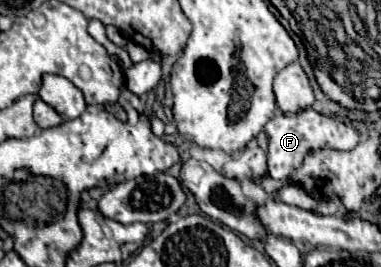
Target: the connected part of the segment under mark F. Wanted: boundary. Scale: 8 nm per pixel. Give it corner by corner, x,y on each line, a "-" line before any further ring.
313,109
299,111
297,115
277,115
265,125
263,131
269,137
269,153
267,153
269,175
273,179
279,179
279,181
289,179
291,173
301,167
301,163
305,161
305,157
311,151
319,151
319,149
349,151
349,149
357,147
359,141
361,141
355,127
345,125
345,123
341,123
337,119
331,119
327,115
321,115
321,113
313,111

